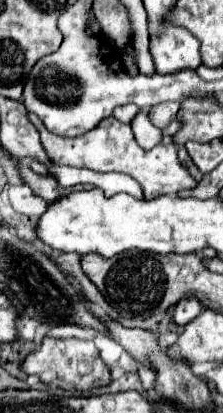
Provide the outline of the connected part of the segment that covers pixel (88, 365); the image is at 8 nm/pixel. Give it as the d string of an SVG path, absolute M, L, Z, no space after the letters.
M47 337L47 339L43 339L41 347L37 347L33 353L29 353L23 359L21 369L27 375L39 375L39 379L45 385L55 383L57 387L61 387L65 391L71 391L71 389L89 391L95 387L103 387L111 381L109 369L103 365L95 343L87 341L87 339L77 339L77 337L69 337L69 339L49 339Z

